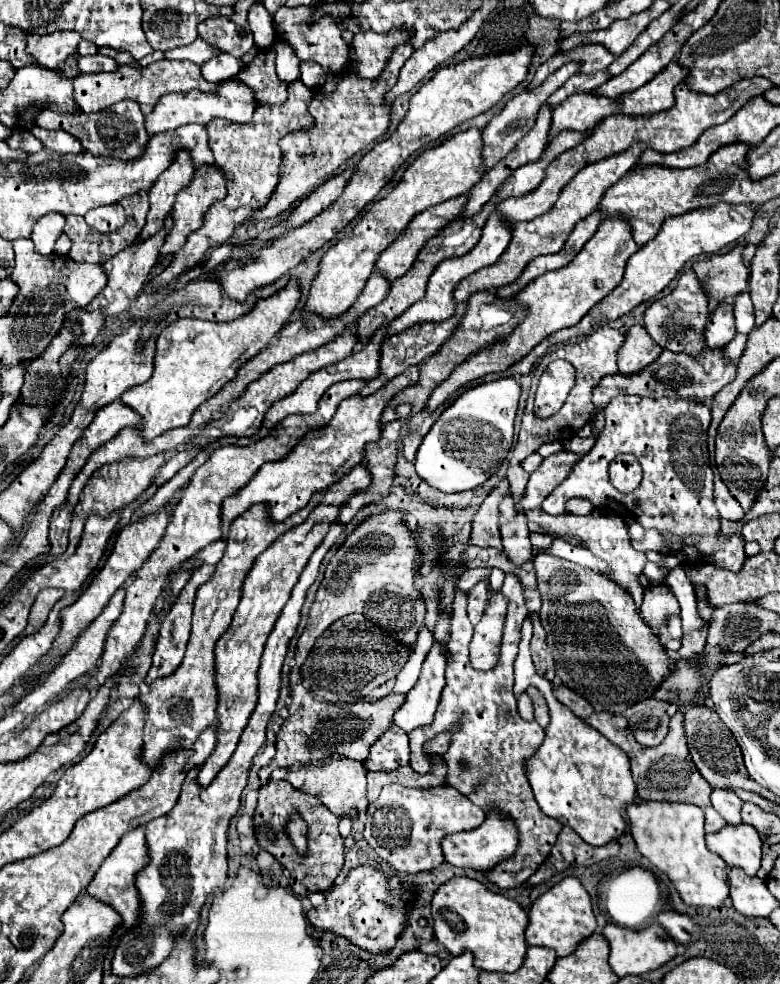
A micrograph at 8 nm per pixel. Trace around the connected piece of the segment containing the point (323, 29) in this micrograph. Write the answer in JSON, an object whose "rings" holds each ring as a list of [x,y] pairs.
{"rings":[[[282,6],[276,16],[274,16],[274,30],[278,36],[284,38],[284,42],[288,42],[296,56],[300,60],[312,60],[318,62],[326,74],[338,74],[344,70],[346,62],[348,62],[348,44],[342,40],[342,34],[334,22],[332,16],[324,16],[314,24],[308,24],[312,16],[312,8],[310,6],[298,6],[298,8],[286,8]]]}

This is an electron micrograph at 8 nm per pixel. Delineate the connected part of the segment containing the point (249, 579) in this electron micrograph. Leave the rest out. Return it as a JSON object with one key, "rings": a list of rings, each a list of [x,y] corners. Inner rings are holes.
{"rings":[[[358,464],[348,476],[344,476],[340,482],[336,482],[332,488],[324,492],[324,500],[314,508],[310,518],[288,530],[286,534],[278,536],[270,548],[266,548],[254,562],[252,570],[248,572],[244,586],[242,586],[242,600],[236,608],[236,614],[232,618],[230,628],[222,634],[222,638],[216,642],[216,686],[218,686],[218,742],[210,758],[204,762],[198,782],[200,786],[208,786],[214,776],[224,768],[224,764],[230,760],[230,756],[236,750],[236,744],[240,740],[242,730],[248,724],[250,714],[256,708],[258,702],[258,666],[260,656],[266,644],[266,638],[280,616],[284,604],[290,598],[290,592],[294,584],[300,578],[300,572],[308,564],[308,558],[318,548],[318,544],[328,534],[328,528],[338,520],[340,508],[348,502],[348,498],[356,492],[368,490],[372,484],[372,476],[368,474],[366,464]]]}

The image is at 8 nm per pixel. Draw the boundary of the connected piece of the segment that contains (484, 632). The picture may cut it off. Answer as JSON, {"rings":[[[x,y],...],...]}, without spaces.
{"rings":[[[496,592],[490,596],[482,620],[474,626],[474,638],[470,642],[472,668],[492,670],[496,666],[506,608],[508,608],[508,600],[502,592]]]}

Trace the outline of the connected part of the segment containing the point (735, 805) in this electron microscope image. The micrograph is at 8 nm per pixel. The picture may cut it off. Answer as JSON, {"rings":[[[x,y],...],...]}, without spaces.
{"rings":[[[714,788],[712,796],[710,796],[712,808],[728,822],[728,824],[742,824],[740,818],[740,808],[744,802],[740,802],[740,798],[732,792],[732,790],[722,790],[722,788]]]}

